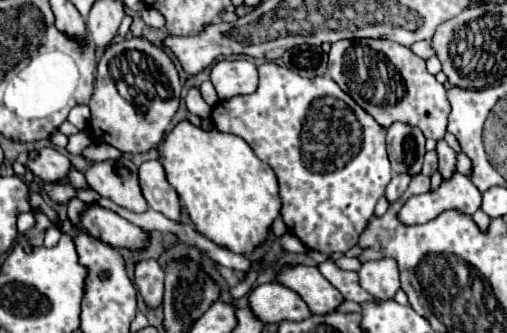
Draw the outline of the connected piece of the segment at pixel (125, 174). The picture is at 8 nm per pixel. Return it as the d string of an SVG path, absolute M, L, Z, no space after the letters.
M129 156L91 164L85 178L93 190L113 200L121 208L131 212L145 212L149 208L139 188L137 166L129 160Z

